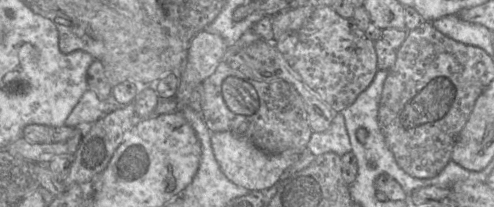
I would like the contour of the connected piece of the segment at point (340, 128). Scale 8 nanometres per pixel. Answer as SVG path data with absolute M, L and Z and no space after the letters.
M342 113L335 115L331 126L325 132L313 132L307 149L315 156L327 152L334 152L342 156L351 151L350 139Z

